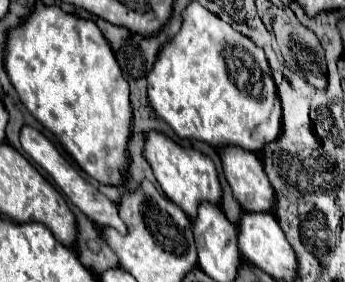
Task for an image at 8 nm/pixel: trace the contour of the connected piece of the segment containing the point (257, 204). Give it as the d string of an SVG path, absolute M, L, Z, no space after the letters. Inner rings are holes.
M230 145L220 149L220 159L224 177L244 211L270 211L274 207L274 191L256 153Z

